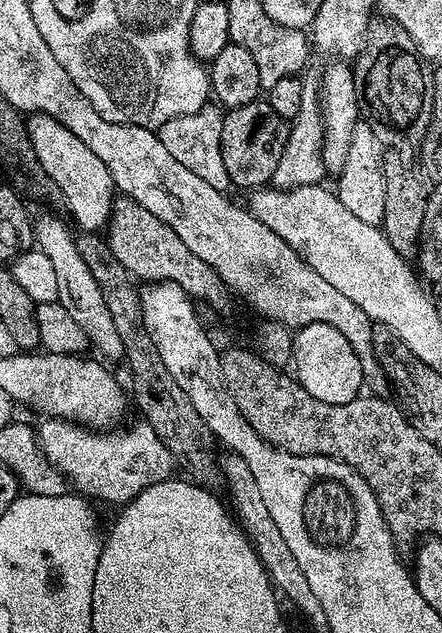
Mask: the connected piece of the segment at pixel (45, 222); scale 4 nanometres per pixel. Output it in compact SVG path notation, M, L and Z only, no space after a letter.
M46 212L42 217L33 221L34 239L37 247L52 262L52 270L56 274L58 287L57 303L72 314L72 319L84 330L92 348L99 352L97 355L103 361L121 361L124 357L124 342L120 342L120 334L116 334L116 322L108 314L108 306L104 306L104 294L100 294L100 286L96 286L96 278L92 278L92 270L88 270L84 258L80 258L80 250L76 250L75 233L66 229L66 224L58 216Z

